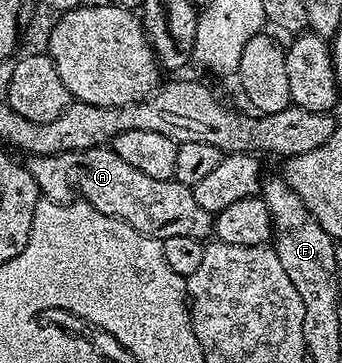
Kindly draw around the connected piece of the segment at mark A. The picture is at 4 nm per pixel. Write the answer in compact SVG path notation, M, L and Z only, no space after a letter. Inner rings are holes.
M112 146L30 156L25 166L46 198L68 202L80 196L84 202L99 209L99 213L107 213L152 239L195 237L205 241L213 235L214 216L209 215L199 201L195 201L193 188L174 178L159 181L159 177L147 177L147 173L127 165L127 161L123 161ZM77 191L81 195L77 195Z

